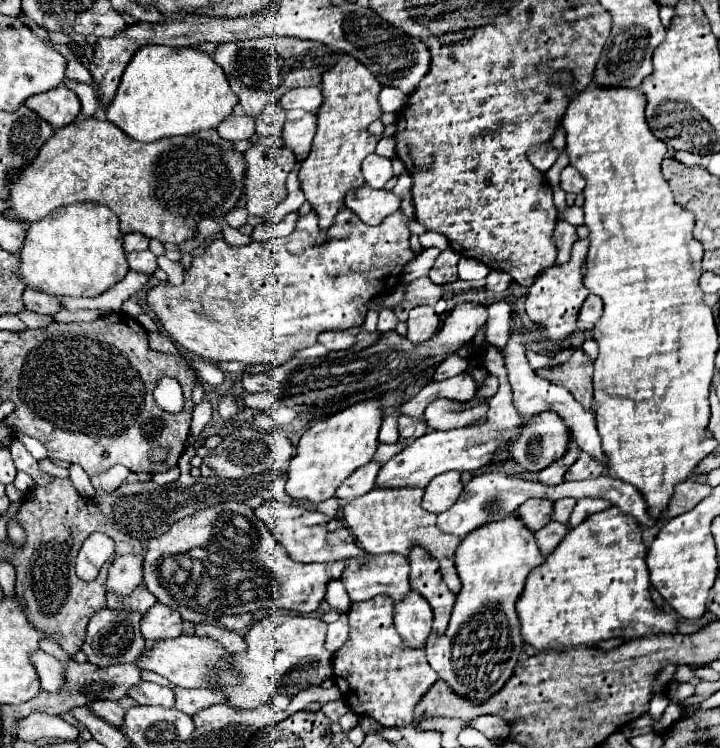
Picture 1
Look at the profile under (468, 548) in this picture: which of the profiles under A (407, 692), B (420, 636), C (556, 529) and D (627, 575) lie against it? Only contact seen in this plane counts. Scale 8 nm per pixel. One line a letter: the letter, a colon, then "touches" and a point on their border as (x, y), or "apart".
A: touches (430, 664)
B: touches (426, 640)
C: touches (537, 545)
D: touches (518, 598)

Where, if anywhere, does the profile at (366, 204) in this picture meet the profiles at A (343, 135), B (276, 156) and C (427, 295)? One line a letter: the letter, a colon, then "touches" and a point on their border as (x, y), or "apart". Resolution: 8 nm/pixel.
A: touches (351, 192)
B: apart
C: apart

